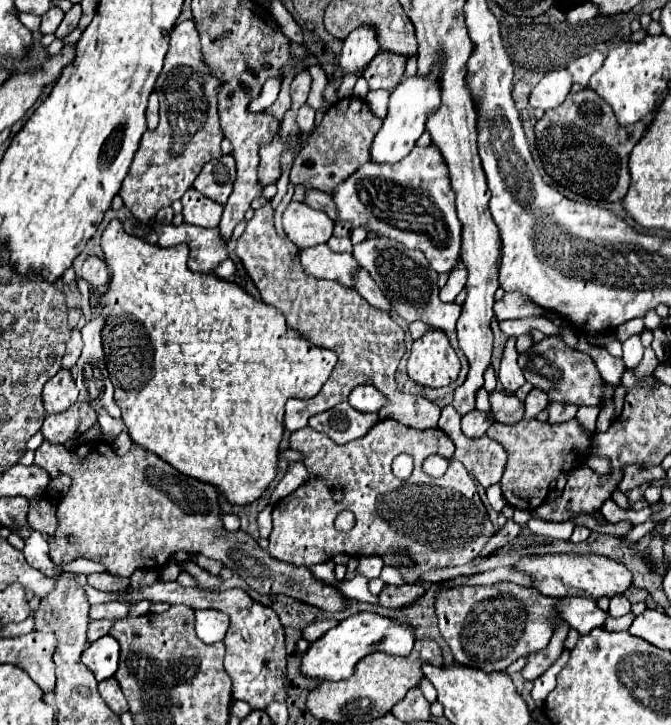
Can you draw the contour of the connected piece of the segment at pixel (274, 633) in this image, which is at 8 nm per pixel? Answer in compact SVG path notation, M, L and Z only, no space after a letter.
M153 583L149 587L145 587L141 593L131 593L127 601L141 601L141 599L149 599L149 601L165 601L171 605L187 605L191 609L217 609L229 615L231 625L227 629L227 635L223 639L227 653L225 653L225 671L229 673L229 677L233 679L233 697L235 699L243 699L249 705L253 705L253 709L265 709L269 703L285 703L287 701L287 653L285 653L285 643L283 643L283 627L279 623L277 613L271 607L265 607L257 601L253 601L243 589L227 589L227 591L203 591L199 587L181 587L179 583Z

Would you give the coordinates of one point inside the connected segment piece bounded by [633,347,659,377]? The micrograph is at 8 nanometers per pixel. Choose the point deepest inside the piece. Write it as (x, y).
(649, 362)

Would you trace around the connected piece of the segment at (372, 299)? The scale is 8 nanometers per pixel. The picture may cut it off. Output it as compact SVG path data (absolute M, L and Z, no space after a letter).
M359 267L355 273L353 273L353 283L355 283L355 291L359 291L371 305L379 307L379 309L385 309L389 311L391 305L389 301L385 299L385 295L381 293L381 289L373 283L371 275L367 275L367 271L363 267Z

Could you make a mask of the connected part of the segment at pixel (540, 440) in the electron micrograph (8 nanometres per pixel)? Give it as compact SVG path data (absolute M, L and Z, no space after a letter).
M523 419L517 425L495 423L493 427L489 427L487 437L501 443L507 451L507 465L501 477L501 489L507 503L527 511L539 507L545 501L549 485L561 471L573 471L579 463L585 463L591 447L591 439L581 429L577 419L557 425L541 423L537 419Z

